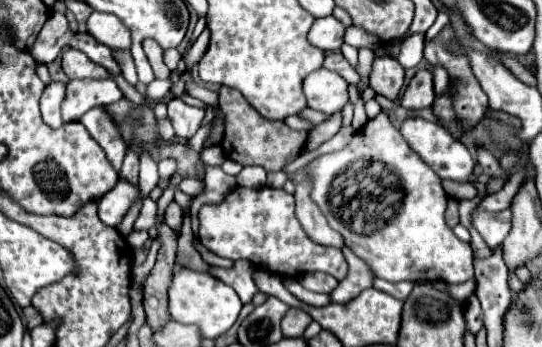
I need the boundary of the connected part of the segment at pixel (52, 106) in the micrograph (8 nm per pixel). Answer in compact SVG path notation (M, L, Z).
M51 83L43 91L41 115L43 115L43 121L47 125L59 127L63 123L61 121L61 103L65 99L65 91L67 91L67 83Z

